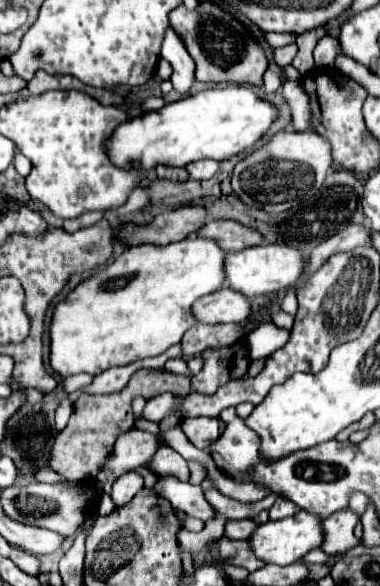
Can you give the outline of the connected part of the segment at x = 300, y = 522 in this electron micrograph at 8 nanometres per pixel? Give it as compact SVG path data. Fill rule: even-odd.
M300 511L292 517L280 519L280 521L266 521L262 525L256 527L256 531L250 535L248 543L254 551L254 555L264 561L266 565L274 563L274 565L292 565L294 561L300 561L304 553L308 553L310 549L320 547L320 541L324 539L322 533L322 521L308 513L308 511Z

